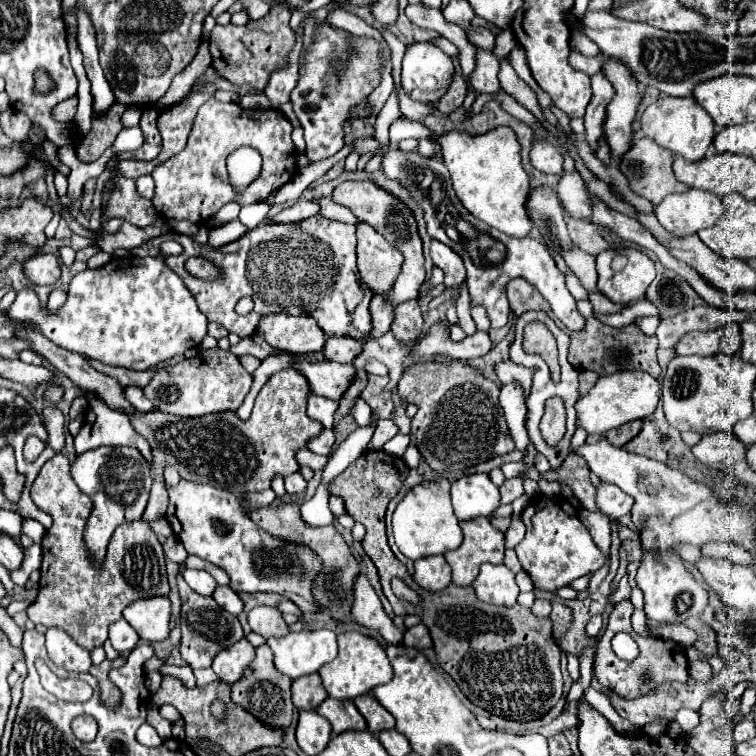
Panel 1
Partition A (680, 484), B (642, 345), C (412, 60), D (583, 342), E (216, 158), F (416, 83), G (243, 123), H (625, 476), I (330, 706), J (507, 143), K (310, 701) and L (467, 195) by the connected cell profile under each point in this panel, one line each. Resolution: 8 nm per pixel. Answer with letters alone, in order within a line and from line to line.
A H
B D
C F
E G
I
J L
K

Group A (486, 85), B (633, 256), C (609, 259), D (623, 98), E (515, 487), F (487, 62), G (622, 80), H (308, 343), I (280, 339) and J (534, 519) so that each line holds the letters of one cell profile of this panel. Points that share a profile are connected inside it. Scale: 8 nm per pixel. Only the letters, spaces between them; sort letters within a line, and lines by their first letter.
A F
B C
D G
E
H I
J

